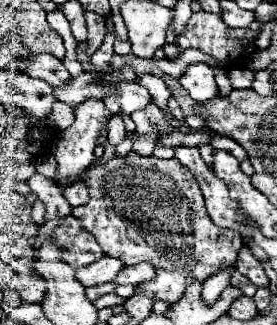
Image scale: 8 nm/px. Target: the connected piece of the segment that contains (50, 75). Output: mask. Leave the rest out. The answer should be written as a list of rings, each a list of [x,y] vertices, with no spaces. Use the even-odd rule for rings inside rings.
[[[31,55],[31,59],[23,59],[23,63],[17,67],[27,71],[31,77],[39,77],[51,83],[53,87],[63,87],[71,81],[71,75],[65,69],[63,61],[53,55]]]

